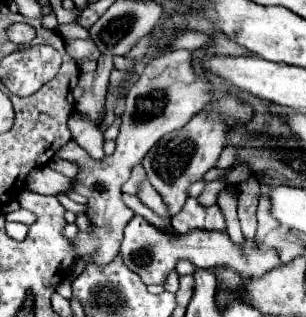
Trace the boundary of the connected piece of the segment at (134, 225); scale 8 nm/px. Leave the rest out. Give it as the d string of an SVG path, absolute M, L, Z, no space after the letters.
M132 217L132 221L124 229L124 239L120 247L120 255L124 259L124 265L134 271L136 275L142 277L146 285L162 285L166 275L174 269L178 259L188 259L196 267L220 267L228 265L240 271L244 279L250 279L252 275L262 275L268 271L268 267L278 267L282 265L278 251L272 249L262 249L256 245L246 245L244 251L242 247L234 245L226 233L216 233L216 231L194 231L192 235L168 235L162 233L160 229L152 227L146 223L142 217Z

